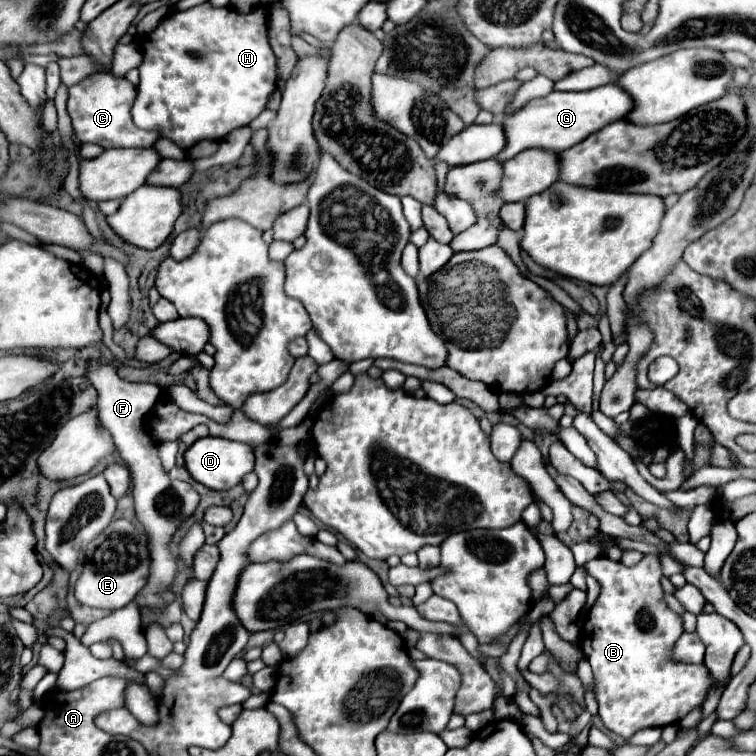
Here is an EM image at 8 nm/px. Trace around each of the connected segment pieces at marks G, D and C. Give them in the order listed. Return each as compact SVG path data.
M608 83L596 89L580 91L580 93L562 93L554 91L546 97L532 99L526 107L516 111L514 115L506 115L504 125L506 125L506 137L508 145L498 161L512 159L512 155L518 155L524 149L530 147L540 147L540 149L550 149L550 151L566 151L574 147L576 143L584 141L590 133L600 131L608 123L624 119L630 111L634 109L634 99L630 97L628 91L624 91L616 83Z
M208 435L208 437L194 441L194 445L184 453L184 463L186 463L188 473L198 483L206 485L208 489L228 491L234 485L238 485L246 473L250 473L254 469L254 451L250 445Z
M108 71L94 73L84 81L70 87L68 115L72 119L74 135L80 143L96 143L104 149L110 147L152 147L158 139L158 131L142 131L134 125L130 109L136 99L136 87L126 77L116 77Z

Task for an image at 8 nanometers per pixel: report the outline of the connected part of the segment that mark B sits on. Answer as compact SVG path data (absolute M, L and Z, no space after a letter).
M644 555L634 567L626 567L620 561L600 556L585 564L588 574L602 585L602 593L586 615L582 629L582 651L592 665L592 691L598 701L598 715L606 729L630 739L636 731L646 727L664 727L686 717L694 707L704 703L712 677L704 664L686 664L672 659L672 649L678 637L684 633L682 619L664 603L664 591L660 585L662 567L658 557Z

